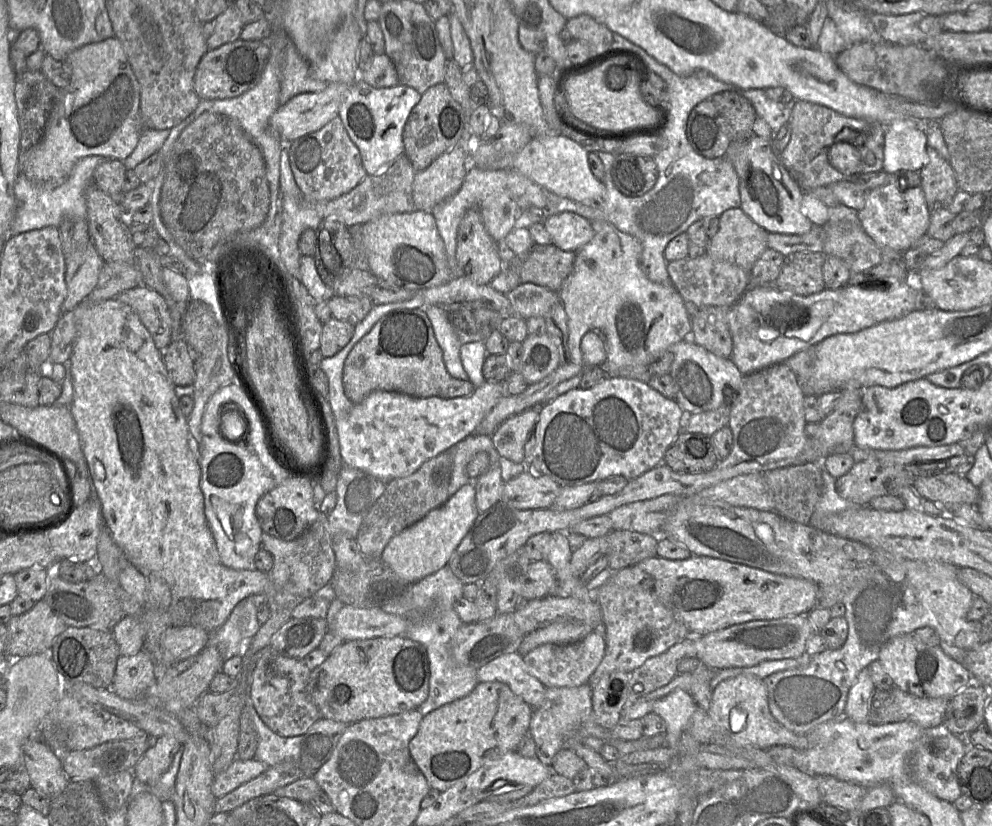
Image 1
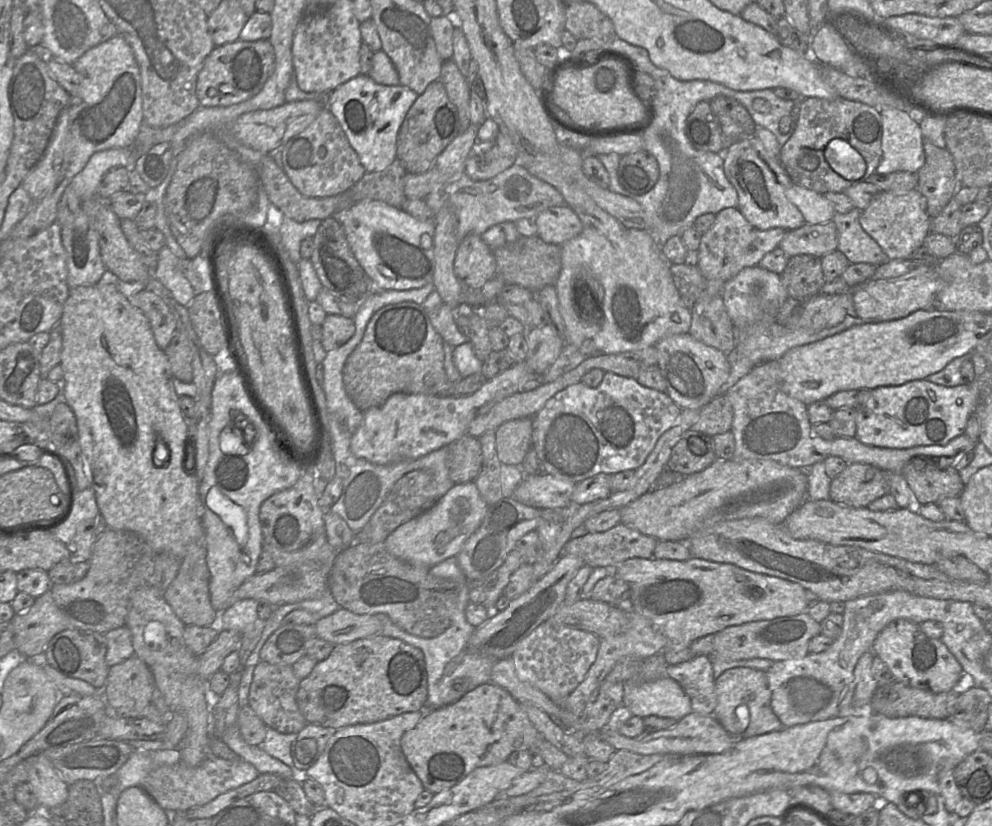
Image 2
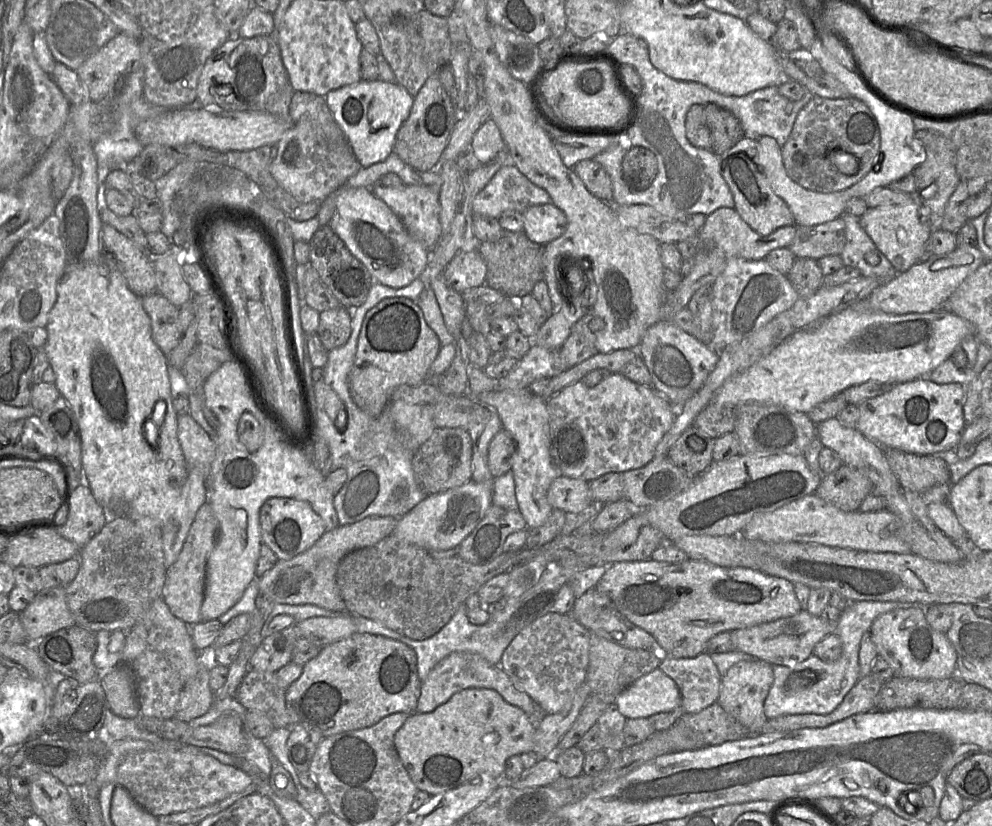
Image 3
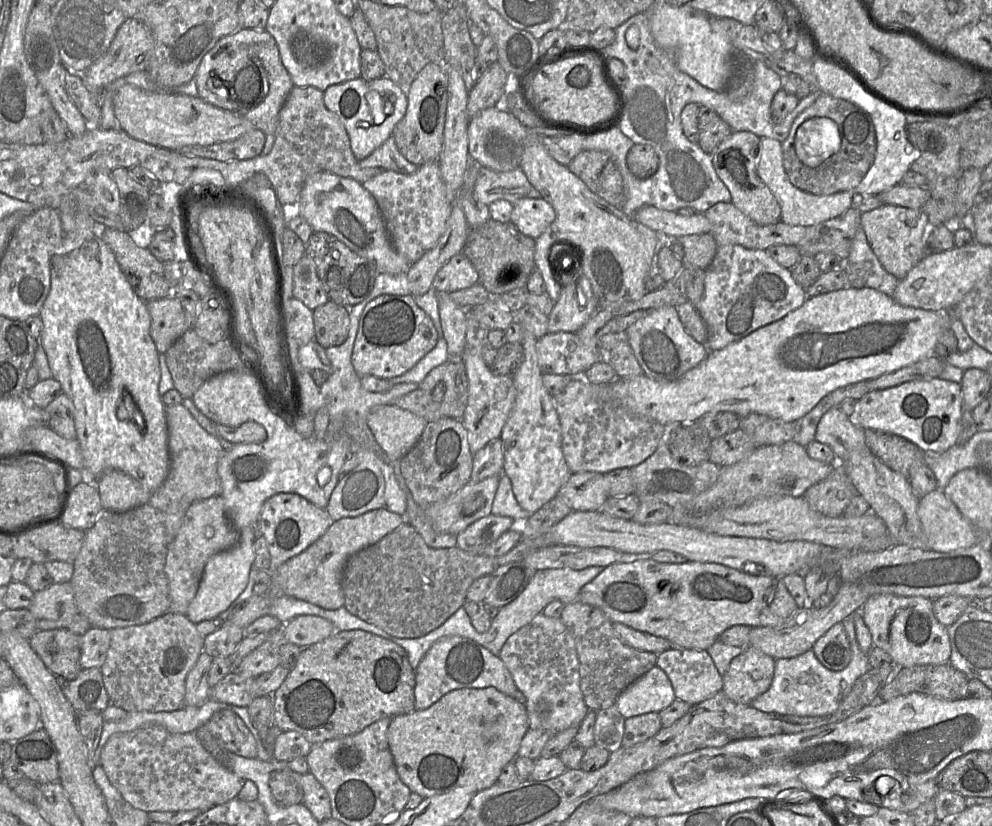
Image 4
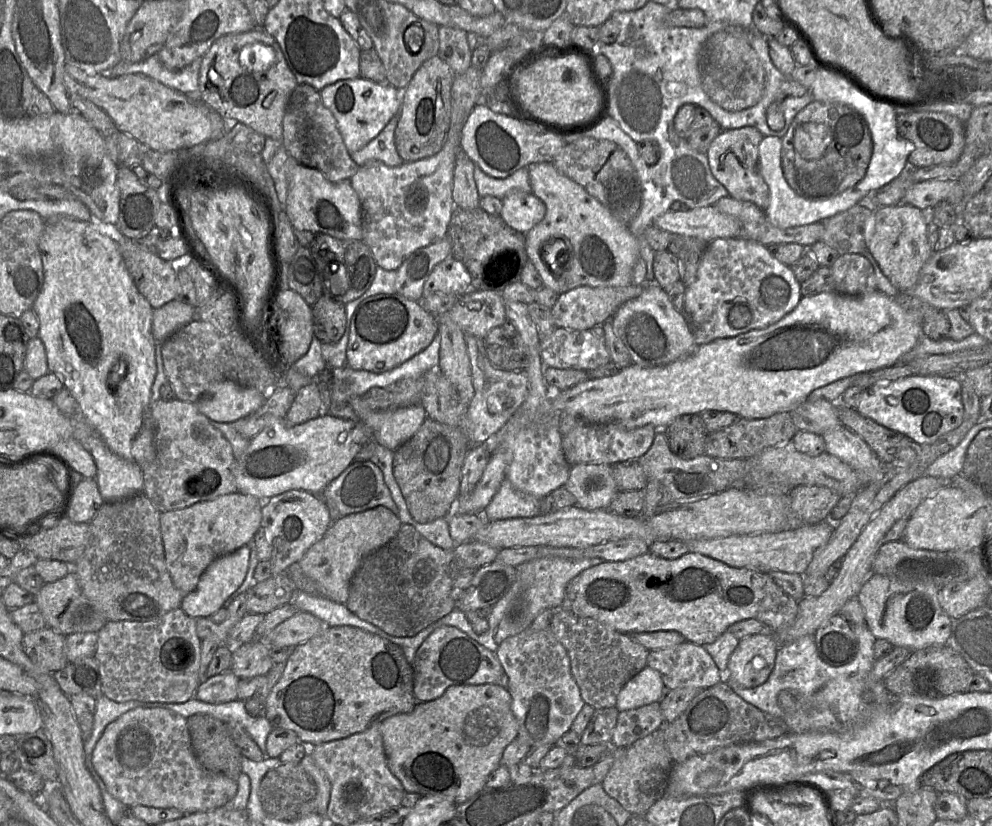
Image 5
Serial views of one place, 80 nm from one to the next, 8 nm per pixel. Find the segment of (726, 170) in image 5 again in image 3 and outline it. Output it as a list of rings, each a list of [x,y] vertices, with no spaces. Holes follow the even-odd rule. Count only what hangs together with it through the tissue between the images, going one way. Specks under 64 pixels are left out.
[[[744,136],[737,144],[719,155],[719,163],[720,173],[734,198],[734,209],[754,231],[760,235],[768,235],[780,227],[795,225],[789,207],[774,193],[760,164],[758,139]]]

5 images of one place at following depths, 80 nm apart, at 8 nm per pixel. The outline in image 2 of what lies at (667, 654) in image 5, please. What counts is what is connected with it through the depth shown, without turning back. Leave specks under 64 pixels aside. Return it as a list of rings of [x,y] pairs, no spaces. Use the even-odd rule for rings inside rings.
[[[700,655],[675,665],[668,665],[667,676],[676,680],[691,700],[691,709],[702,715],[712,715],[716,707],[713,659]]]

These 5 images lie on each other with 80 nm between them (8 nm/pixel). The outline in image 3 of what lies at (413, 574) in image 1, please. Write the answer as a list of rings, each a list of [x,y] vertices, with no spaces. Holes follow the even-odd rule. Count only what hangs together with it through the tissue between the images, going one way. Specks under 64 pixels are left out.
[[[470,480],[459,487],[428,495],[406,515],[398,519],[398,523],[392,534],[408,543],[417,545],[428,551],[456,549],[484,518],[488,509],[492,505],[492,496],[493,486],[489,483],[478,483],[473,480]]]

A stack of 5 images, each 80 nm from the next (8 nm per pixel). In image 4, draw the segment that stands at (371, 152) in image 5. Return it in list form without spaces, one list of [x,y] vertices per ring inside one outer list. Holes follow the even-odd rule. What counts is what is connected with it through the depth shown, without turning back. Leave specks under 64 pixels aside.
[[[394,134],[368,157],[359,161],[364,169],[380,168],[384,171],[394,171],[401,174],[413,174],[418,166],[410,163],[398,150]]]

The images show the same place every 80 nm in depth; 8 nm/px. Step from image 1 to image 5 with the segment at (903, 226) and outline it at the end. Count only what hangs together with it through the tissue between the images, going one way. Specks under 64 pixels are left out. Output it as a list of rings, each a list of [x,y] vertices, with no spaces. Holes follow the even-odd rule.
[[[903,202],[876,208],[875,229],[867,249],[899,293],[909,294],[919,279],[922,267],[934,253],[927,235],[928,215],[919,208]]]

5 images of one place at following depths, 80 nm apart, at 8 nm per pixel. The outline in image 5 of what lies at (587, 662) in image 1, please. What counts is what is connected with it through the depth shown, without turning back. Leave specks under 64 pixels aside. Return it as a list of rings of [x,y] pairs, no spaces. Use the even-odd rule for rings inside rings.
[[[529,627],[504,640],[495,653],[504,669],[505,687],[510,692],[511,709],[519,724],[516,739],[525,740],[532,749],[543,745],[554,746],[571,730],[585,705],[571,673],[566,649],[549,628],[533,631]]]

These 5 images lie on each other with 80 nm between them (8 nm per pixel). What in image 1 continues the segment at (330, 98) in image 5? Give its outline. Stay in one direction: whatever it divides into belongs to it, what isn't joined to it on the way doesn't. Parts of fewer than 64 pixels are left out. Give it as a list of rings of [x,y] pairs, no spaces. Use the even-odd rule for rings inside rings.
[[[361,80],[351,83],[339,108],[347,134],[359,149],[363,167],[368,175],[375,175],[404,155],[403,129],[421,94],[414,88],[398,84],[393,87],[374,88]]]

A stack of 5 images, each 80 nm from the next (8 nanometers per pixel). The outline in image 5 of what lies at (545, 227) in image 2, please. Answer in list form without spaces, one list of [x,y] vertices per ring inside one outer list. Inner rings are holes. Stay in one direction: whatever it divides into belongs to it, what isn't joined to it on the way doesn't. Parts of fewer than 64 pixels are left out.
[[[512,192],[502,202],[501,219],[523,234],[541,222],[546,214],[545,204],[533,193]]]

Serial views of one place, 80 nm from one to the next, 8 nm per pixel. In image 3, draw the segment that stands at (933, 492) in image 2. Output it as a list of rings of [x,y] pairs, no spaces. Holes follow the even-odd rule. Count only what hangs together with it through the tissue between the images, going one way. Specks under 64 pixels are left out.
[[[884,448],[884,454],[900,485],[915,494],[920,495],[936,485],[951,486],[949,467],[941,458],[891,448]]]

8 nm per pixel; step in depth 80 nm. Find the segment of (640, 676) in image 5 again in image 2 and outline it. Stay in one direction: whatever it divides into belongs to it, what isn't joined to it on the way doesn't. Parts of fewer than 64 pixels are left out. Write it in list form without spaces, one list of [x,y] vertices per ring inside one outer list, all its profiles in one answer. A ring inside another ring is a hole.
[[[668,676],[650,682],[626,684],[622,705],[627,707],[633,716],[659,716],[673,718],[677,722],[692,711],[689,696],[677,681]]]

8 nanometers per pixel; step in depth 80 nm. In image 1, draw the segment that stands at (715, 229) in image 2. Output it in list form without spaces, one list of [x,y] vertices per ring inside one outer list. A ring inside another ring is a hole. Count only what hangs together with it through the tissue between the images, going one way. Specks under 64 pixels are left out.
[[[741,208],[728,209],[719,216],[719,229],[708,239],[706,254],[751,271],[768,248],[768,233]]]

